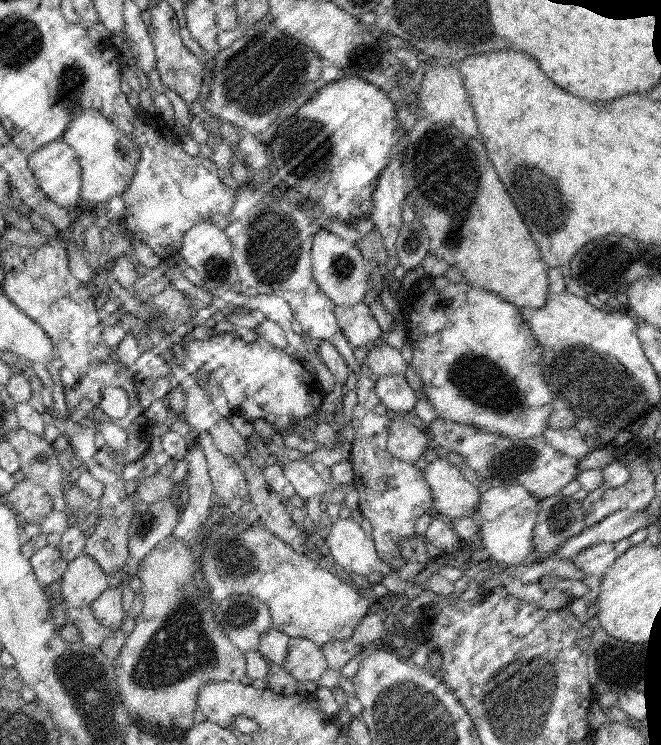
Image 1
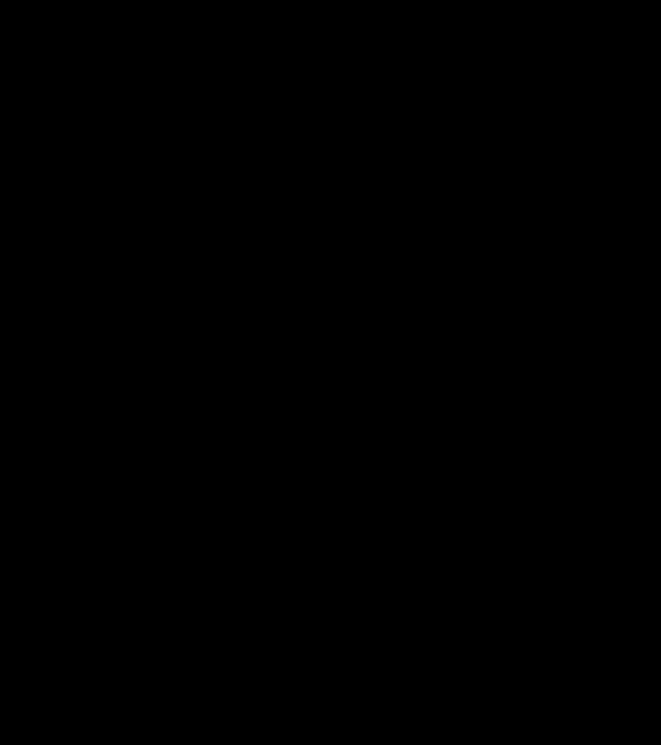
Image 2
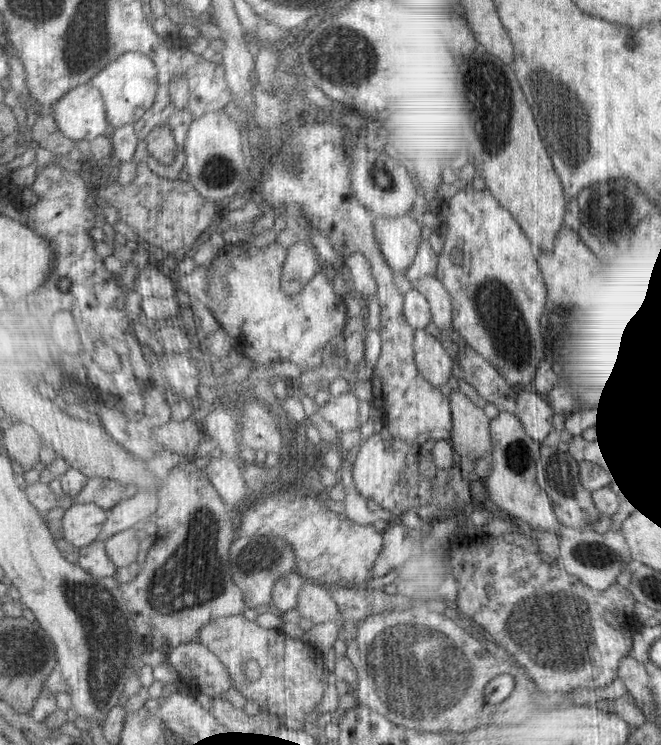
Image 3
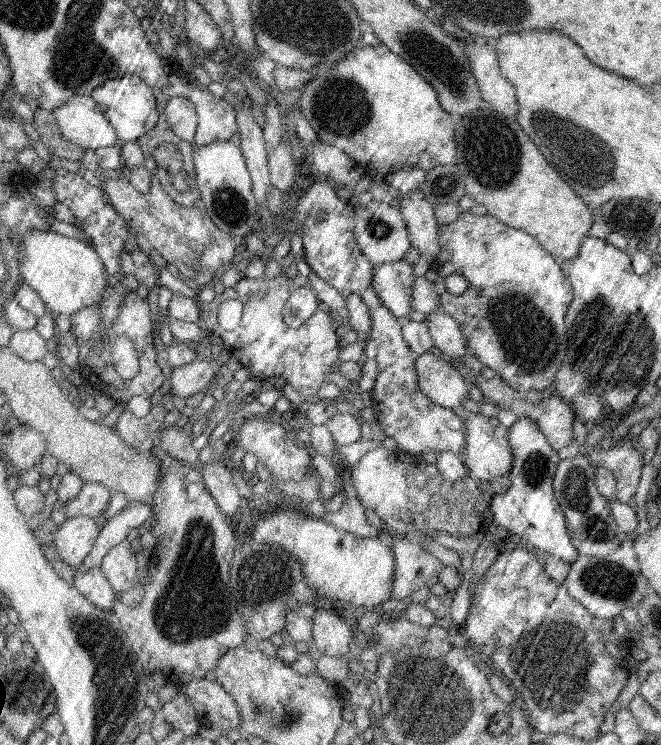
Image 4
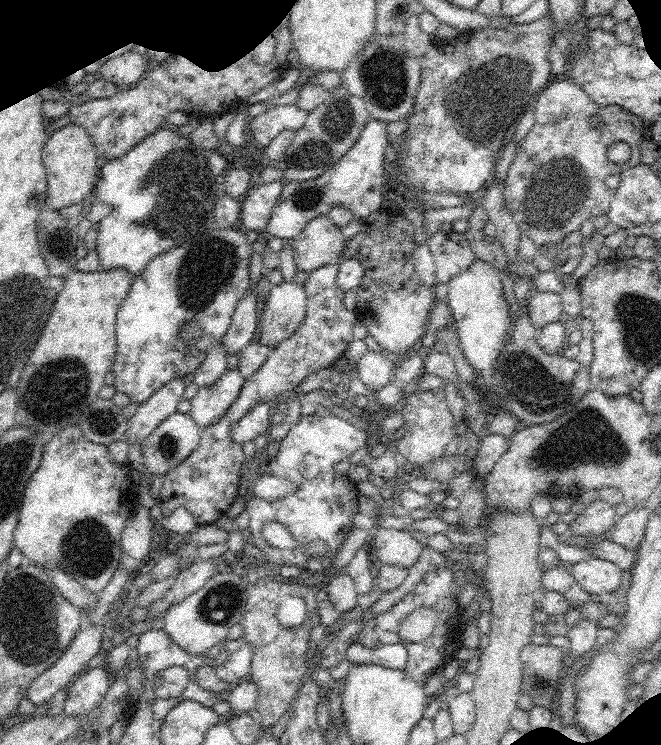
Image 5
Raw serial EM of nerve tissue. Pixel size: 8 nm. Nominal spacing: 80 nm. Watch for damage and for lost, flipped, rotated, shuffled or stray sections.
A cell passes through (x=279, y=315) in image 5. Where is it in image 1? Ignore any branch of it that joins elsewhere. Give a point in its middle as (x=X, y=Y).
(x=406, y=442)

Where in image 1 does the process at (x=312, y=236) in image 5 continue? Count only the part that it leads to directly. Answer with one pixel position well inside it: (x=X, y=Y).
(x=454, y=498)

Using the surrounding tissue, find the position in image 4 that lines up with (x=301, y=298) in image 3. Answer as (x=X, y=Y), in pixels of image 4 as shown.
(x=297, y=328)

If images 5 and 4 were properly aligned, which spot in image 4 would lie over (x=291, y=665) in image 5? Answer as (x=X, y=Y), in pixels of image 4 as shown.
(x=148, y=229)

